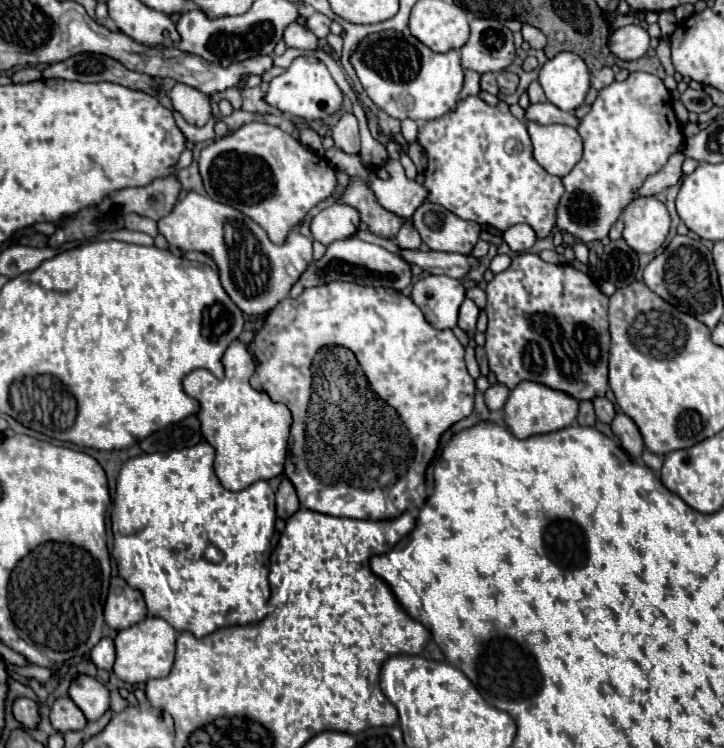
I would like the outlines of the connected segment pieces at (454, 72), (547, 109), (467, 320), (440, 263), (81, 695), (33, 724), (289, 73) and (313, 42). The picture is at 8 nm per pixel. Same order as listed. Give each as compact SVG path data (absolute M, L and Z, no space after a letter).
M386 30L366 36L358 44L358 50L352 54L350 62L356 68L368 98L398 120L410 118L428 122L448 114L456 106L464 82L464 68L460 64L458 50L436 54L416 40L408 30Z
M550 102L528 106L524 118L526 118L528 122L538 122L538 124L568 124L568 126L572 126L572 128L578 126L578 120L574 118L572 112L564 112L564 110L556 108L556 106L550 104Z
M464 300L462 306L460 306L460 316L458 316L458 326L468 332L468 334L474 334L476 332L476 320L478 320L478 308L472 300Z
M400 248L398 254L410 262L420 266L422 270L430 274L446 274L452 278L464 278L470 268L476 266L474 256L462 256L462 254L448 254L448 252L434 252L434 250L404 250Z
M78 674L72 678L68 696L84 712L84 716L88 720L100 718L110 708L108 690L96 678L92 678L88 674Z
M18 698L18 700L14 702L12 712L14 712L14 718L16 718L24 728L30 728L30 730L38 728L38 724L40 724L40 714L38 714L38 704L36 704L34 700L30 700L30 698Z
M304 54L304 56L294 58L290 68L282 76L278 76L270 82L266 102L280 108L282 112L298 116L306 122L308 120L324 120L326 116L330 116L332 112L336 112L340 108L342 90L332 80L326 64L320 58L316 58L314 54Z
M292 22L286 30L284 30L284 42L288 48L298 48L298 50L318 50L318 38L302 24Z

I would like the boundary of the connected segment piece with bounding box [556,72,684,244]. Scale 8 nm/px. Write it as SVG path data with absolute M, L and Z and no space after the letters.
M630 72L624 82L612 82L608 88L602 88L576 130L584 142L584 156L574 170L562 178L566 190L556 206L556 228L572 234L584 244L590 244L608 236L608 230L616 224L624 208L638 198L636 188L640 188L648 176L660 172L660 168L668 162L668 156L682 150L684 134L672 110L668 88L658 76L648 72Z

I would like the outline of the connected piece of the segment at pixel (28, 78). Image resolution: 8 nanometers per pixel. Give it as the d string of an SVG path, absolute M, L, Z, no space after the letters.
M22 68L22 70L14 72L12 82L14 82L14 84L20 84L20 82L32 82L32 80L38 80L40 76L42 76L42 74L40 74L38 70L34 70L34 68Z

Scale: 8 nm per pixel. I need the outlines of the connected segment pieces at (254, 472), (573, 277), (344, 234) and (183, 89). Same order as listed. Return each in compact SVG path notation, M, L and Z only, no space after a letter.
M232 342L224 352L224 380L218 380L208 370L192 370L182 386L184 392L200 402L200 430L206 442L216 450L214 470L220 484L226 490L238 492L248 488L252 482L270 480L282 474L288 434L290 434L290 410L284 404L276 404L268 394L258 392L250 386L250 376L254 372L252 356L246 344Z
M518 254L508 270L496 274L486 288L488 330L486 356L490 370L508 390L530 380L552 390L566 392L578 400L594 400L608 390L608 298L598 290L596 282L568 264L548 264L536 254Z
M334 202L332 206L324 208L320 214L312 218L310 230L314 240L322 244L332 244L336 240L346 240L348 236L354 236L360 226L360 212L348 204Z
M176 84L170 92L168 92L174 110L188 122L194 126L204 126L208 122L208 118L212 116L210 110L210 102L208 96L202 94L196 88L190 88L186 84Z

